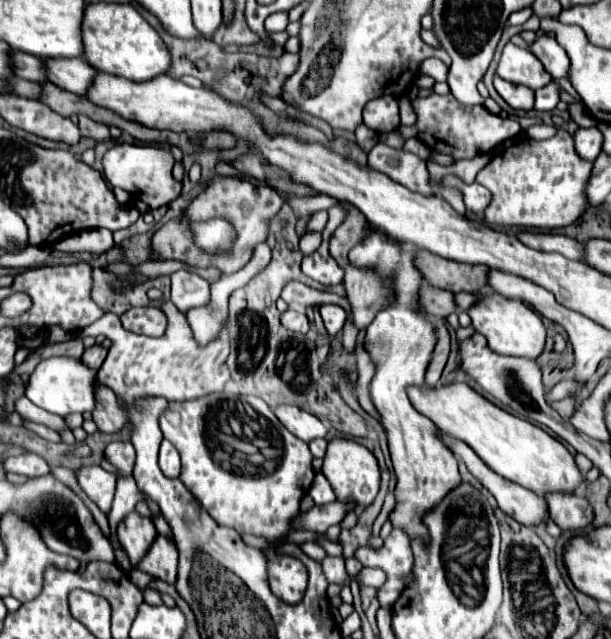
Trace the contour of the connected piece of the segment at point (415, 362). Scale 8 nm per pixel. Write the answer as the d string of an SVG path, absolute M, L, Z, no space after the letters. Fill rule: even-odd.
M378 229L350 251L350 261L356 267L372 267L382 277L392 277L396 289L396 301L392 303L392 307L380 311L366 329L366 349L376 363L370 395L382 415L382 425L388 435L390 455L398 477L398 485L394 489L396 505L388 519L394 529L404 531L410 539L422 539L424 545L428 545L424 513L430 513L450 493L450 489L456 489L456 485L462 483L462 477L458 473L458 461L452 451L440 441L436 425L428 417L420 415L406 395L408 385L424 385L424 373L436 345L432 323L416 311L418 289L424 279L414 267L414 251L404 251L398 241L386 237L386 233Z

